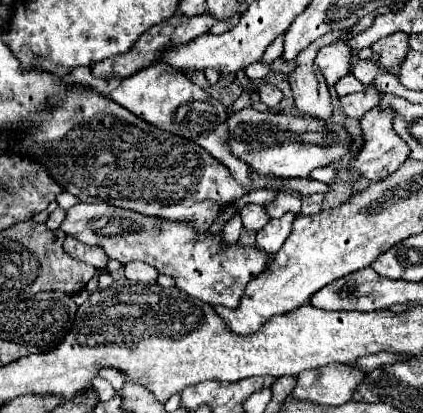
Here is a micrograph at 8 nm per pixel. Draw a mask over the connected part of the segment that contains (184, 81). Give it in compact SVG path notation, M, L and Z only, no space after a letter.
M151 64L131 76L127 76L111 94L111 100L115 100L117 104L125 106L129 112L133 112L135 116L143 118L145 122L179 134L187 140L197 142L199 146L203 146L213 158L217 158L219 162L223 162L231 174L235 176L235 180L243 186L247 186L249 190L253 190L253 182L249 180L247 174L247 164L239 162L239 158L235 158L231 154L231 150L227 150L227 142L229 142L229 134L227 134L227 108L215 100L213 96L209 96L205 90L201 90L199 86L195 86L185 74L179 74L175 70L171 70L167 64L163 66L159 64Z

